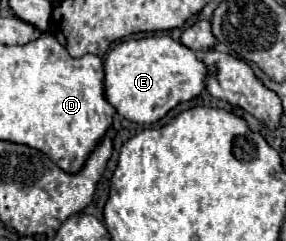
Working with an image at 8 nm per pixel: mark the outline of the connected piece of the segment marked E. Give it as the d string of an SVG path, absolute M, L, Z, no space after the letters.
M143 36L117 44L103 62L103 92L107 102L127 120L153 124L179 102L195 98L203 88L205 64L185 44L169 36Z

